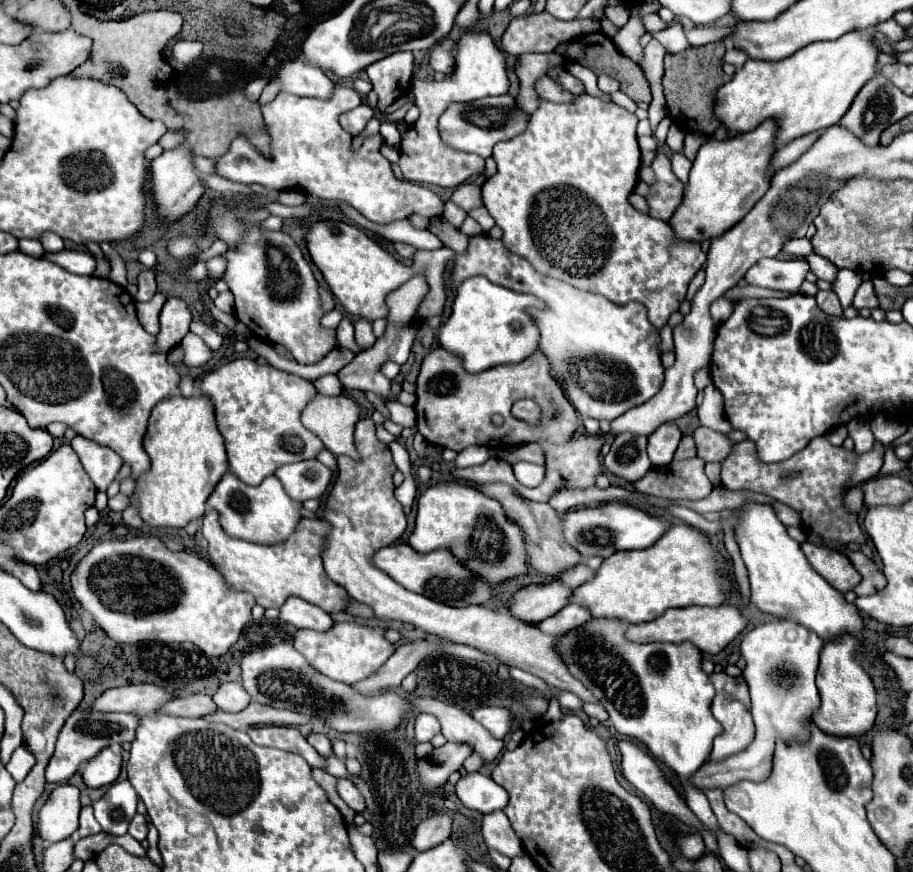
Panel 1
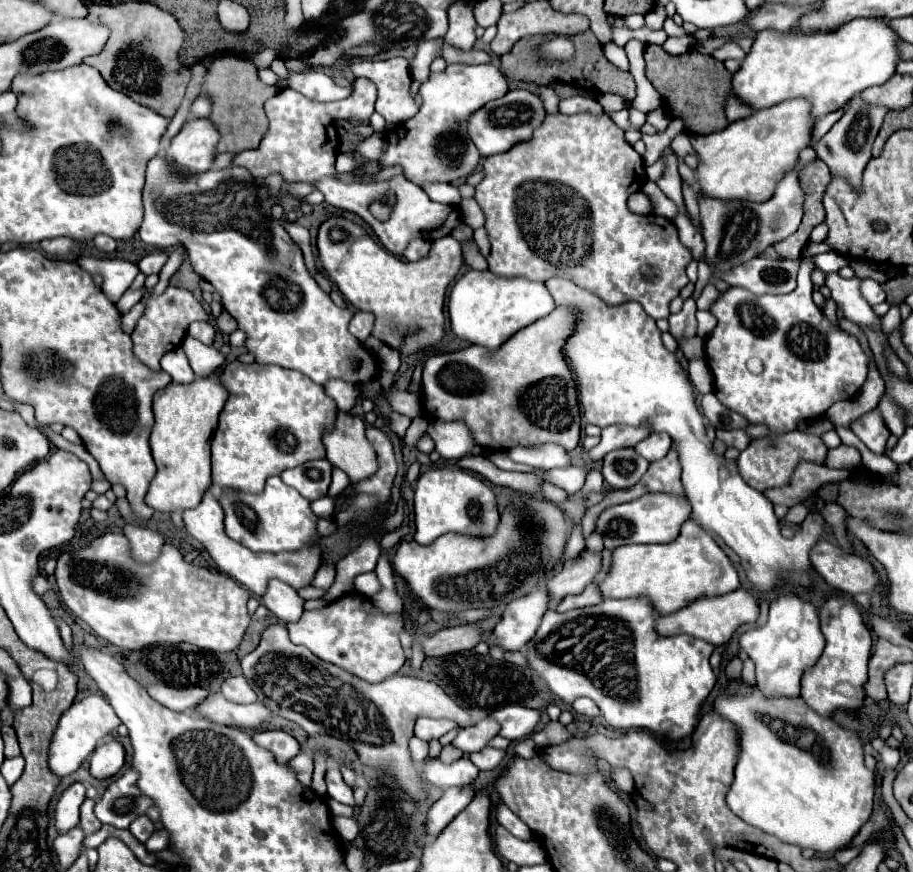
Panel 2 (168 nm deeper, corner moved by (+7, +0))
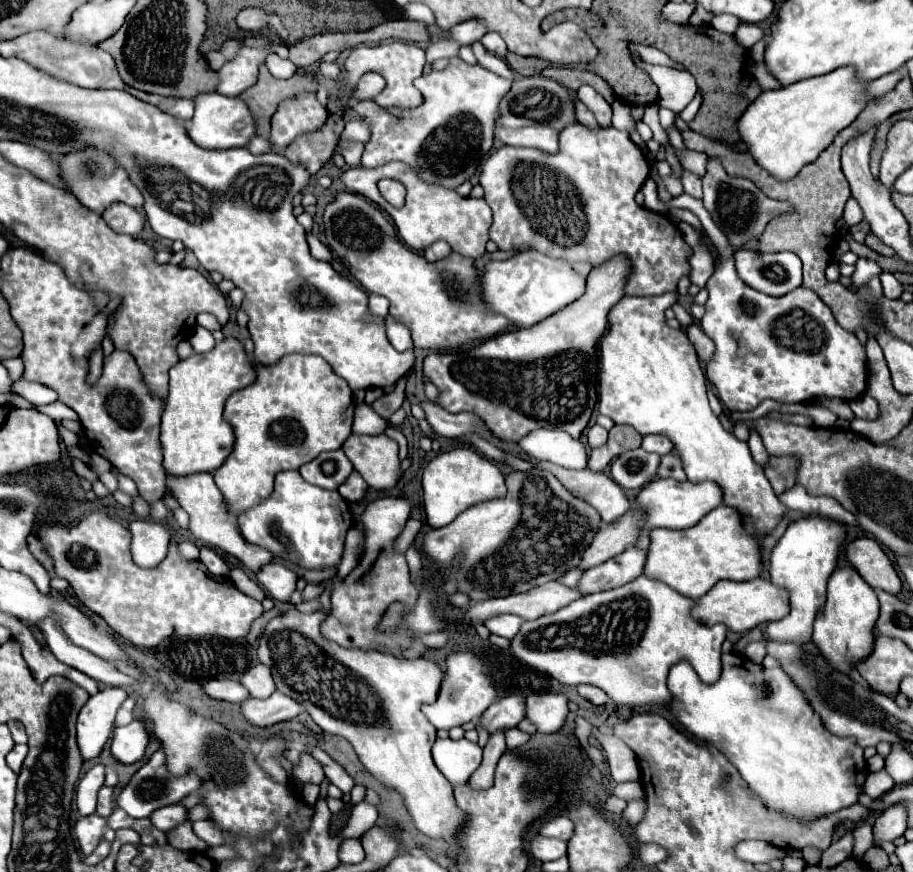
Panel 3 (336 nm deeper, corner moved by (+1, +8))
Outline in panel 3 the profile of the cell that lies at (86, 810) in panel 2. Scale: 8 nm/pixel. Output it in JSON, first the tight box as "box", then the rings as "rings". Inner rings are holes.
{"box":[97,786,115,818],"rings":[[[103,786],[103,788],[99,790],[97,814],[103,816],[103,818],[107,818],[107,816],[113,812],[113,792],[115,792],[115,788],[107,788],[107,786]]]}

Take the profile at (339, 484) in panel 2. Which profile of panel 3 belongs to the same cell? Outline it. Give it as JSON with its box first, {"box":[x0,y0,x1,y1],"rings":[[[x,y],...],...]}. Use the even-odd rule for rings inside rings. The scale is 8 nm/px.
{"box":[339,472,367,502],"rings":[[[353,472],[343,486],[339,486],[339,494],[347,500],[347,502],[357,502],[365,496],[367,490],[367,482],[361,478],[359,472]]]}

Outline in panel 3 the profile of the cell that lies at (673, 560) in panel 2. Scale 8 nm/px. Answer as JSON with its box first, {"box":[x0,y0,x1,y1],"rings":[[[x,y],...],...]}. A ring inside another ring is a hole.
{"box":[645,506,763,600],"rings":[[[717,506],[699,524],[685,530],[651,530],[645,574],[669,584],[683,596],[697,600],[719,580],[753,580],[761,570],[763,554],[759,538],[745,530],[741,514],[731,506]]]}

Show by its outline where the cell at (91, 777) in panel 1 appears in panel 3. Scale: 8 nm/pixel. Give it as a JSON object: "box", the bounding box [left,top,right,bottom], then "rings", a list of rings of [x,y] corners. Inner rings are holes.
{"box":[111,720,151,764],"rings":[[[133,720],[127,726],[115,728],[111,754],[115,760],[119,760],[123,764],[139,762],[145,756],[149,740],[151,740],[151,734],[149,734],[145,722]]]}

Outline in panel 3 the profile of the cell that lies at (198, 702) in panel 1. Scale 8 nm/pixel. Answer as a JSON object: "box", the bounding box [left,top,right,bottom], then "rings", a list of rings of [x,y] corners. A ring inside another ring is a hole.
{"box":[241,692,303,726],"rings":[[[275,692],[265,700],[249,698],[241,704],[241,710],[243,716],[255,726],[271,726],[275,722],[293,720],[303,712],[301,704],[297,704],[291,696],[281,696],[281,692]]]}

